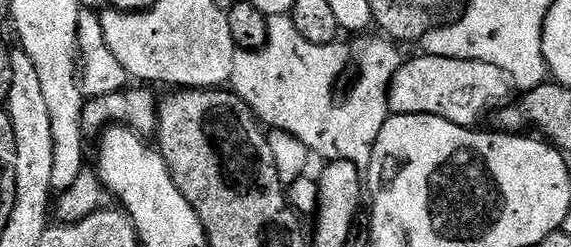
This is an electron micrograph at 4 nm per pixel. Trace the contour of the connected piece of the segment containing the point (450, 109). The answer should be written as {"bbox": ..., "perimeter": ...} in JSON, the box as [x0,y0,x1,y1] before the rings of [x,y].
{"bbox":[389,54,511,129],"perimeter":[[[417,54],[414,60],[402,63],[389,86],[389,111],[395,116],[438,116],[455,126],[476,129],[477,120],[510,99],[509,88],[511,81],[499,66]]]}

